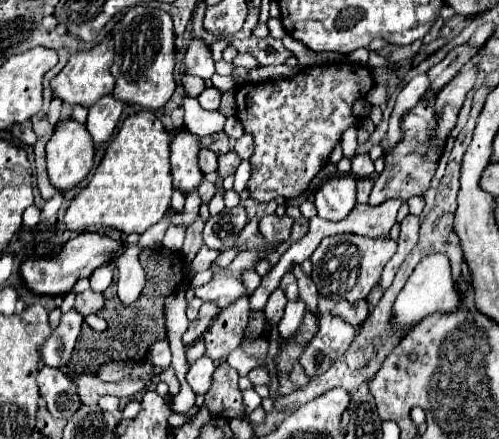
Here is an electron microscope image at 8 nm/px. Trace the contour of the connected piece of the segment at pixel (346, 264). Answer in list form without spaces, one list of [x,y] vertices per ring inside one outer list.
[[[343,233],[327,237],[319,243],[315,253],[311,255],[313,273],[311,279],[315,281],[319,295],[331,299],[331,301],[361,301],[369,295],[369,291],[379,283],[379,275],[387,261],[393,257],[397,243],[393,239],[363,239],[361,235]]]

